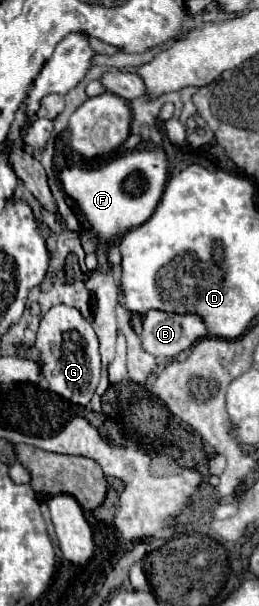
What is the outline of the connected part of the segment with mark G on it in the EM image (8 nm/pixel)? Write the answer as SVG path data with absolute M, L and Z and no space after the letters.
M51 307L41 319L35 347L39 351L41 375L47 381L47 387L61 397L85 407L91 401L101 375L99 341L91 323L75 307Z

